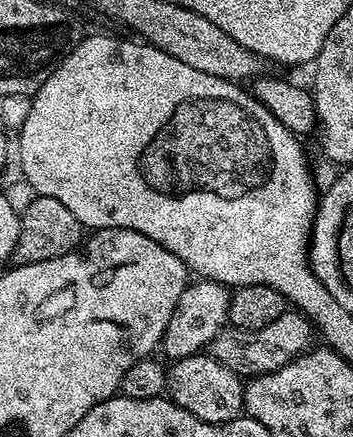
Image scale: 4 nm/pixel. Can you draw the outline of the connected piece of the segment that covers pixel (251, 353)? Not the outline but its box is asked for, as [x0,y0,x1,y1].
[208,309,316,377]

